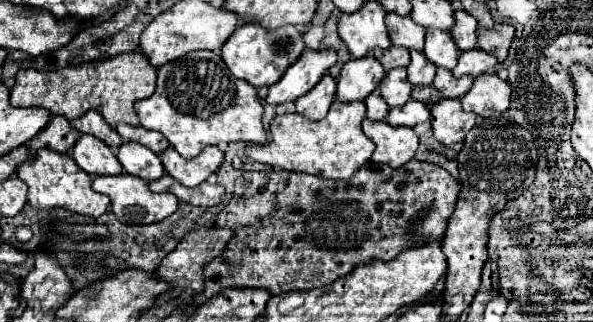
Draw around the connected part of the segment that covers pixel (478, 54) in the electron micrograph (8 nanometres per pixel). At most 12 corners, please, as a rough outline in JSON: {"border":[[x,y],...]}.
{"border":[[481,49],[459,55],[455,77],[491,71],[497,59]]}

